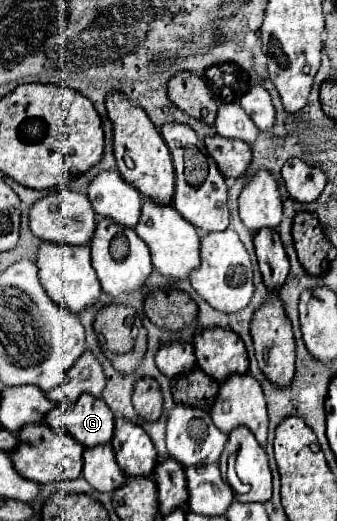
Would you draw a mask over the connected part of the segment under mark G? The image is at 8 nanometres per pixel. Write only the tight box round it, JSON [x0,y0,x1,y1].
[45,394,115,446]

